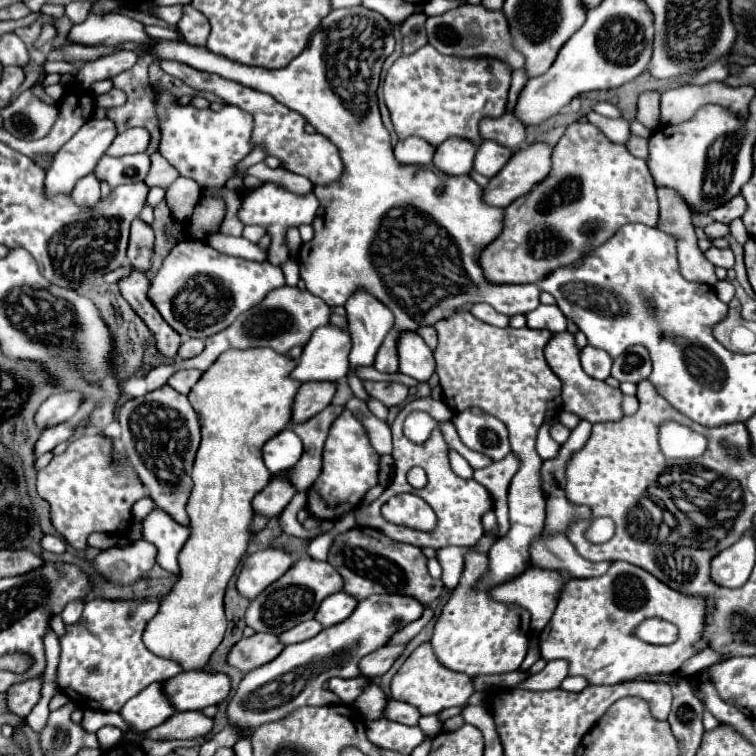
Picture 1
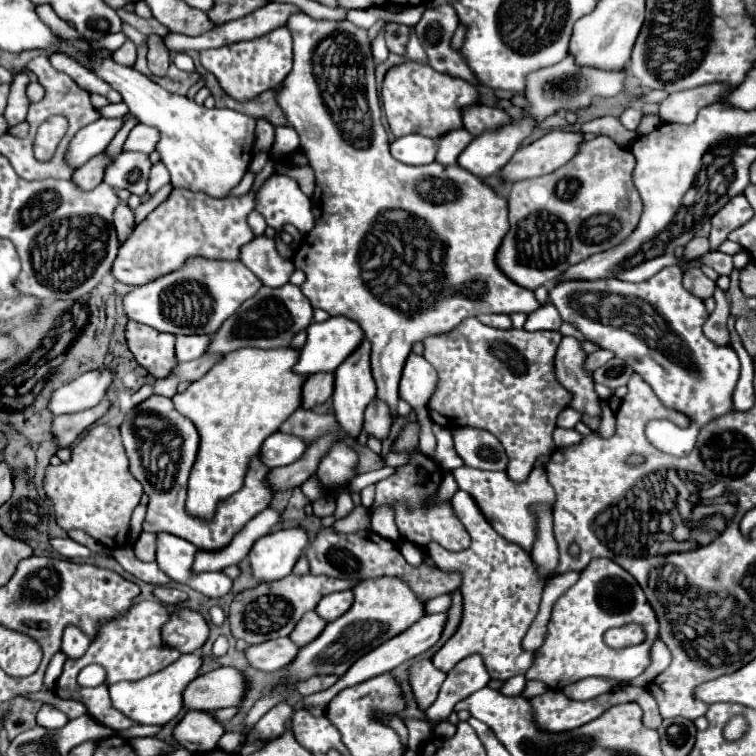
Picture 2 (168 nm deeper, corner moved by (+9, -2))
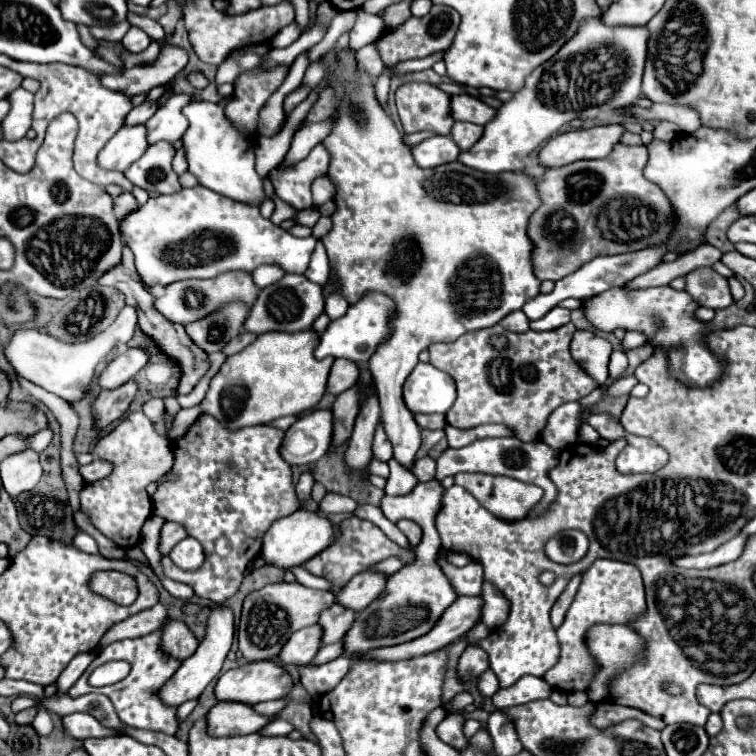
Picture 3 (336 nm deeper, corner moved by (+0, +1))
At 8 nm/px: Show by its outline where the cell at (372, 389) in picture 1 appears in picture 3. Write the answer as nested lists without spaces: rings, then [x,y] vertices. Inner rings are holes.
[[[379,424],[377,426],[377,432],[375,432],[375,440],[373,440],[373,454],[377,460],[381,462],[389,462],[391,456],[393,456],[393,450],[391,450],[391,442],[383,430],[383,426]]]

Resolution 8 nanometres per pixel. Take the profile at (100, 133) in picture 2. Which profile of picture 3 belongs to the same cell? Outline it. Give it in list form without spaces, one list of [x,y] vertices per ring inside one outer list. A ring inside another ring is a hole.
[[[143,102],[131,110],[131,116],[127,116],[127,124],[145,124],[159,108],[159,102]]]

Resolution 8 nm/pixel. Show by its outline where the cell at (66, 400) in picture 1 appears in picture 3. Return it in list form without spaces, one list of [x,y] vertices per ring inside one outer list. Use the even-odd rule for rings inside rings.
[[[129,348],[125,354],[117,356],[113,362],[107,364],[103,374],[99,376],[99,386],[113,390],[115,386],[129,382],[147,364],[147,360],[149,354],[145,348]]]

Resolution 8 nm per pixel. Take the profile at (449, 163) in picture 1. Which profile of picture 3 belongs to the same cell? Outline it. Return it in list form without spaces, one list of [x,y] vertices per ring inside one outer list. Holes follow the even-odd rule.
[[[455,122],[451,128],[451,138],[459,146],[459,150],[469,150],[483,134],[483,126],[479,124],[469,124],[469,122]]]

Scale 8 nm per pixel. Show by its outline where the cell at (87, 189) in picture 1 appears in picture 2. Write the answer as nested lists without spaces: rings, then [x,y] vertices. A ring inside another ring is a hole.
[[[104,153],[96,155],[92,161],[88,161],[86,165],[82,165],[80,169],[74,171],[72,183],[74,183],[78,189],[82,189],[82,191],[94,189],[96,185],[102,183],[102,169],[104,169],[108,163],[110,163],[110,159],[108,159]]]

